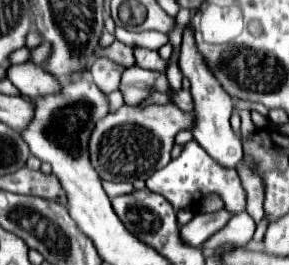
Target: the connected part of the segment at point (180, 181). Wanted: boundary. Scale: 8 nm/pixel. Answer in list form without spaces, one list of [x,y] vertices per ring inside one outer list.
[[[187,143],[185,155],[187,155],[187,167],[163,167],[157,173],[157,179],[147,179],[147,187],[151,191],[163,195],[175,209],[195,205],[197,201],[201,201],[205,195],[209,195],[213,191],[223,197],[225,207],[231,213],[237,215],[245,209],[245,191],[241,187],[241,181],[239,181],[239,175],[235,169],[219,167],[219,163],[215,163],[215,159],[211,159],[207,155],[207,151],[203,151],[197,143]]]

